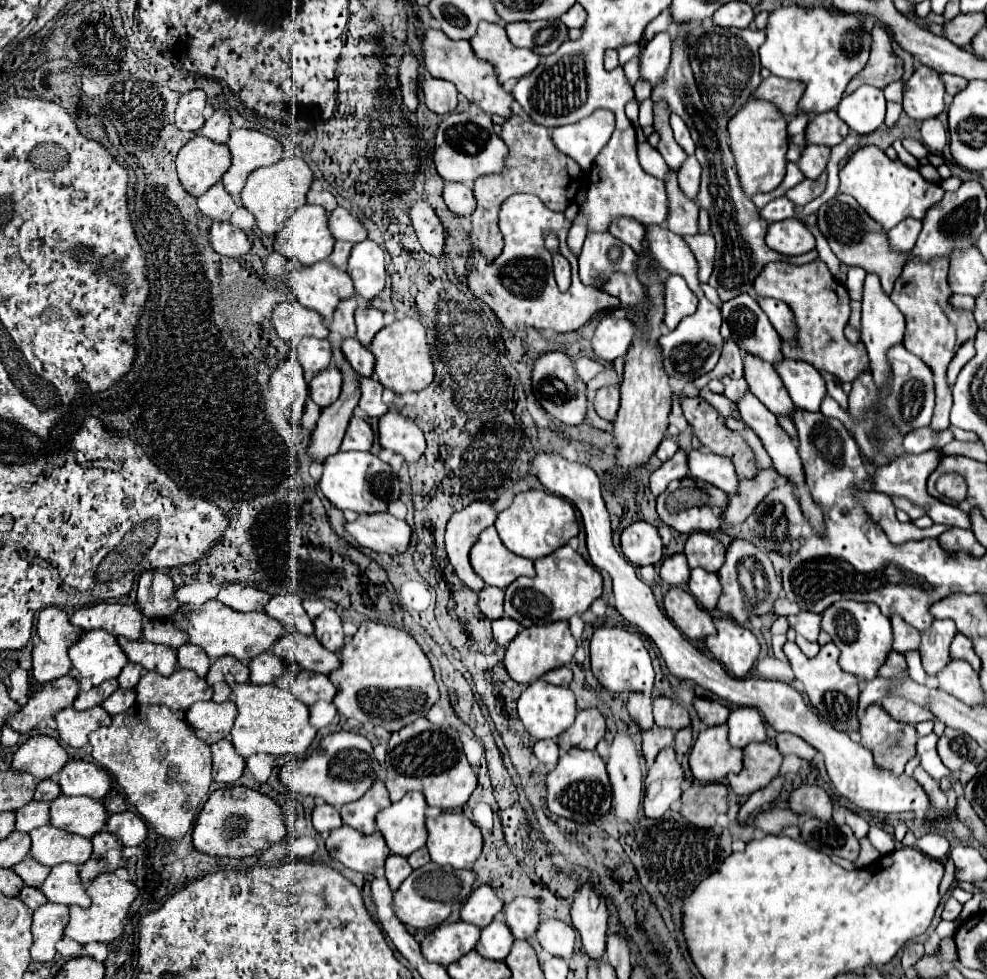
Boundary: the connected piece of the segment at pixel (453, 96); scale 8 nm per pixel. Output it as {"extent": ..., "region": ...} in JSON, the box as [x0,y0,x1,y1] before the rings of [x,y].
{"extent":[423,75,457,115],"region":[[[425,75],[425,79],[423,79],[423,95],[425,95],[427,109],[431,109],[437,115],[453,113],[455,107],[457,107],[457,89],[449,81]]]}

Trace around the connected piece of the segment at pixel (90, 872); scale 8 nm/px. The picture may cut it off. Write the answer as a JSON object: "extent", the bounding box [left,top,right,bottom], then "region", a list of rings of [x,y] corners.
{"extent":[79,831,123,885],"region":[[[101,831],[91,837],[91,843],[93,843],[93,853],[89,861],[85,861],[79,869],[79,877],[83,885],[87,885],[99,873],[113,873],[117,867],[123,865],[123,859],[121,859],[123,845],[113,833]]]}

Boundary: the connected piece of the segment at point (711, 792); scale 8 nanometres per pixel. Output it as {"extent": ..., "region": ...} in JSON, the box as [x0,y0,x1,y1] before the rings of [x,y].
{"extent":[681,783,727,827],"region":[[[721,783],[691,785],[681,799],[681,815],[697,827],[713,827],[719,813],[727,813],[727,787]]]}

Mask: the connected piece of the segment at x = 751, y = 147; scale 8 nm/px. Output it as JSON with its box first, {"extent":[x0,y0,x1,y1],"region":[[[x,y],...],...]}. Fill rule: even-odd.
{"extent":[729,101,787,197],"region":[[[747,101],[741,111],[729,121],[731,151],[735,155],[737,173],[743,191],[751,197],[755,193],[773,191],[785,177],[787,155],[787,119],[769,101]]]}

